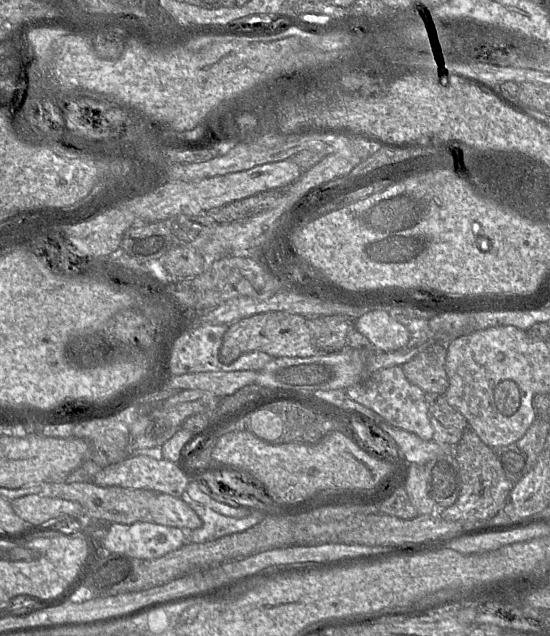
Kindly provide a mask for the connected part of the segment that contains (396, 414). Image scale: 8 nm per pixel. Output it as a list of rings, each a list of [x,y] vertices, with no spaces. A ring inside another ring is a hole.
[[[402,366],[386,367],[369,373],[361,382],[348,387],[346,393],[353,401],[374,411],[392,426],[415,434],[421,440],[456,446],[462,437],[463,430],[446,428],[435,419],[429,419],[425,393],[406,379]]]

